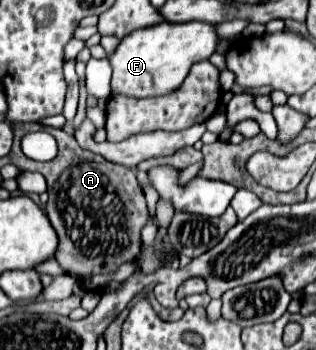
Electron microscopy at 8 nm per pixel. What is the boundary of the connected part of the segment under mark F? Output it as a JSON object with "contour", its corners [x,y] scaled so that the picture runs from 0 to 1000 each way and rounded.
{"contour":[[[506,63],[475,80],[443,80],[405,97],[367,149],[348,160],[354,183],[354,269],[399,269],[424,280],[468,280],[468,274],[513,274],[557,257],[601,189],[639,171],[658,171],[703,103],[684,97],[684,69],[671,63],[576,63],[576,69],[532,69]]]}

